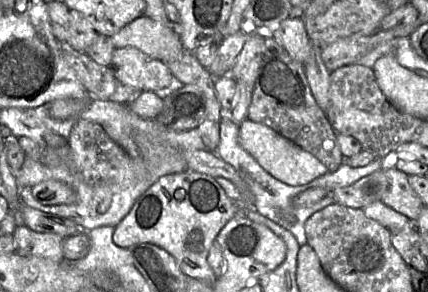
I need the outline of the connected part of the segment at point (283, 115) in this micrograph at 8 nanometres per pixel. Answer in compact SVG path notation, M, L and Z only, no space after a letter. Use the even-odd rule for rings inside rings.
M288 53L263 59L247 120L269 126L318 158L328 168L328 172L336 172L343 162L337 132L311 91L304 64L293 59Z

